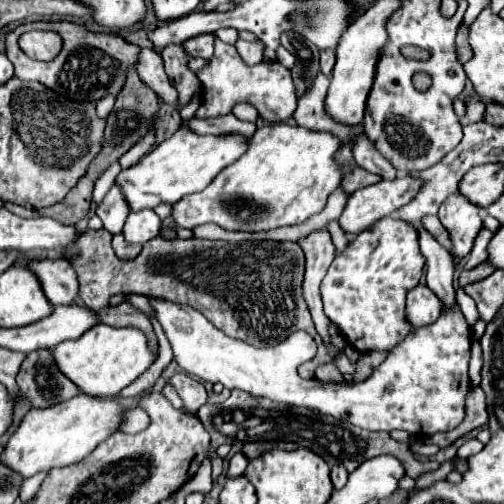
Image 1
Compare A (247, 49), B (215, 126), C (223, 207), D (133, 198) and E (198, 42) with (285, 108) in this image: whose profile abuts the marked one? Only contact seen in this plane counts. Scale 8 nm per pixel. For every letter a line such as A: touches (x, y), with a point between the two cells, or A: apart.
A: touches (243, 59)
B: touches (211, 117)
C: touches (279, 121)
D: touches (200, 102)
E: touches (213, 48)

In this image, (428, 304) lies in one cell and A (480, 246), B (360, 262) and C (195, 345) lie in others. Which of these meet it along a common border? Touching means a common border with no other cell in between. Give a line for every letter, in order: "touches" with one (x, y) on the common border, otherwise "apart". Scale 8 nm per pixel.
A: apart
B: touches (405, 306)
C: touches (432, 322)

